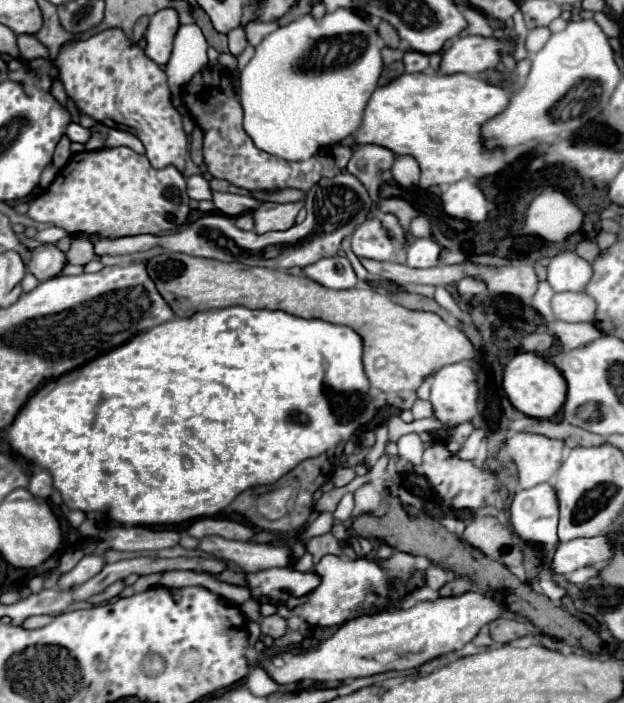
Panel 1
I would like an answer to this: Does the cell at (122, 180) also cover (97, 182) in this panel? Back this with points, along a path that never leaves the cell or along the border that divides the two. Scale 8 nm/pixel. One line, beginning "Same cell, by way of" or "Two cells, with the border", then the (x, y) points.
Same cell, by way of (120, 169), (109, 177)

